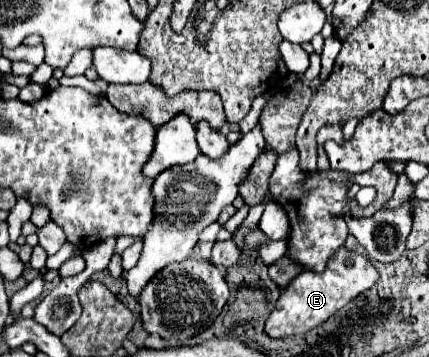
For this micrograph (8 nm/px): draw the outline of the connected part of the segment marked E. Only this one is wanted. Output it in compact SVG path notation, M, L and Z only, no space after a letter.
M341 248L327 270L321 274L313 274L309 270L303 270L279 296L275 310L267 318L265 324L265 334L269 338L285 338L285 336L295 336L295 334L305 334L321 322L327 322L333 314L337 314L343 306L347 306L353 298L361 296L365 290L369 290L373 284L377 284L377 268L359 254L349 252L347 248Z

